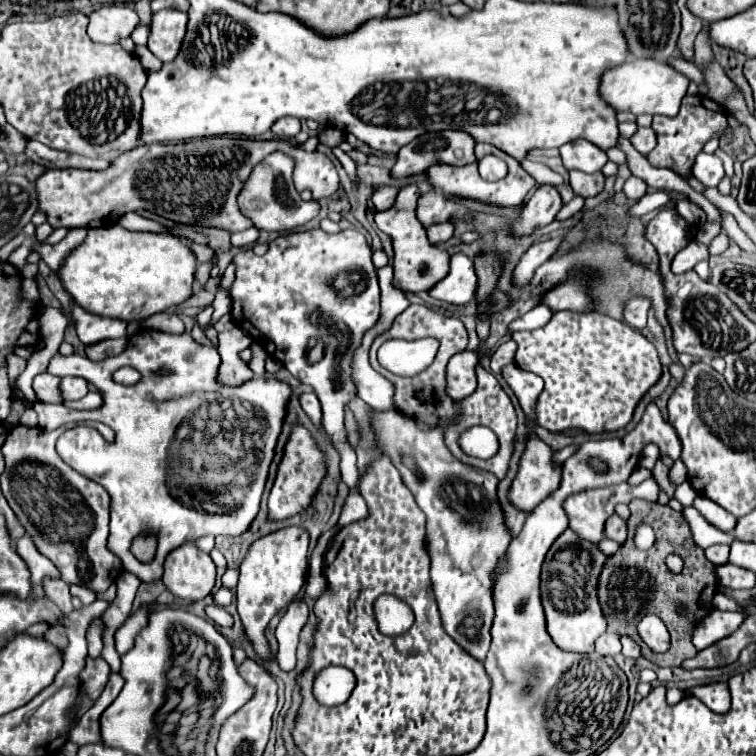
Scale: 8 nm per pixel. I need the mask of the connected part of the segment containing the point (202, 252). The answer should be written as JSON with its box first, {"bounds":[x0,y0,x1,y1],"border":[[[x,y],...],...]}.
{"bounds":[185,242,213,262],"border":[[[185,242],[185,246],[195,254],[195,258],[199,260],[199,262],[213,262],[213,250],[209,248],[209,246],[193,246],[193,242]]]}

